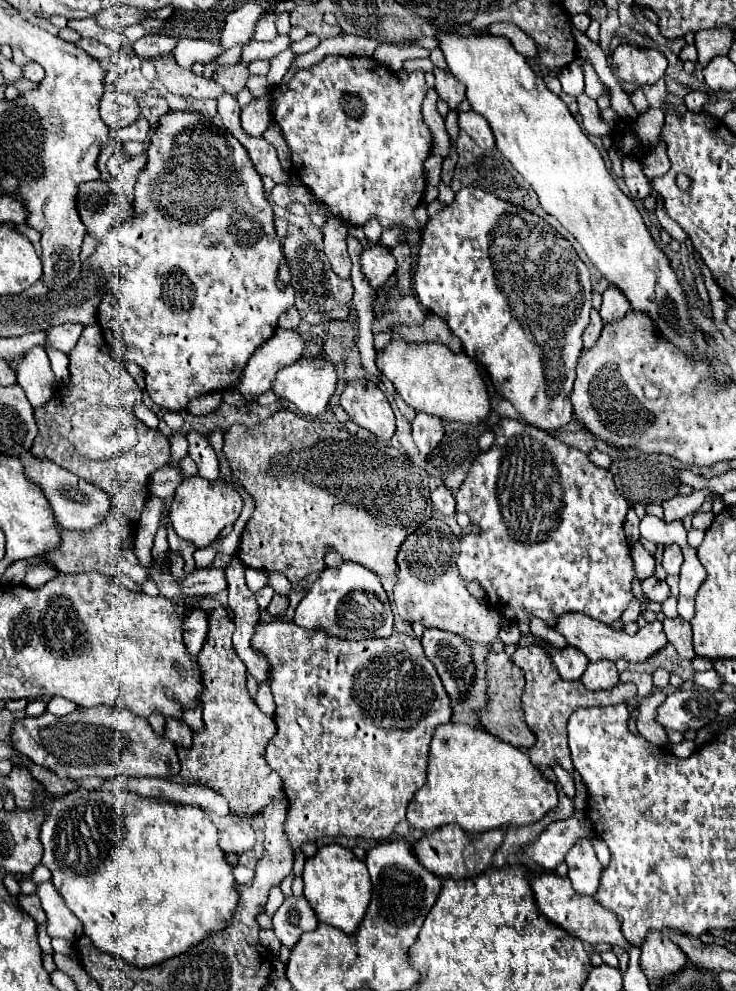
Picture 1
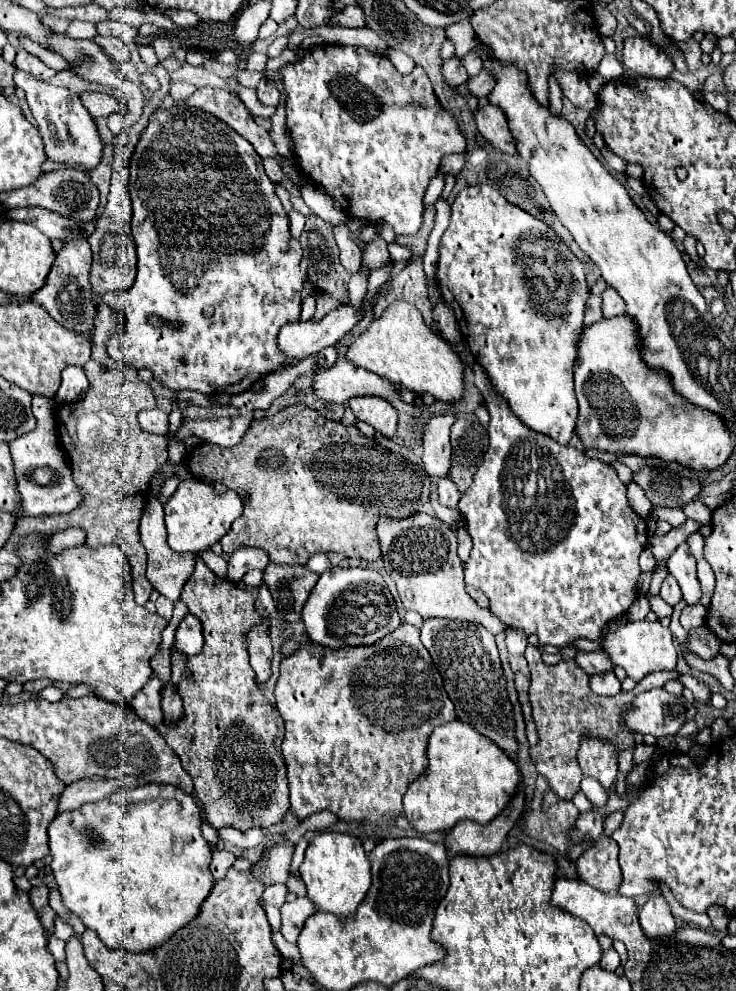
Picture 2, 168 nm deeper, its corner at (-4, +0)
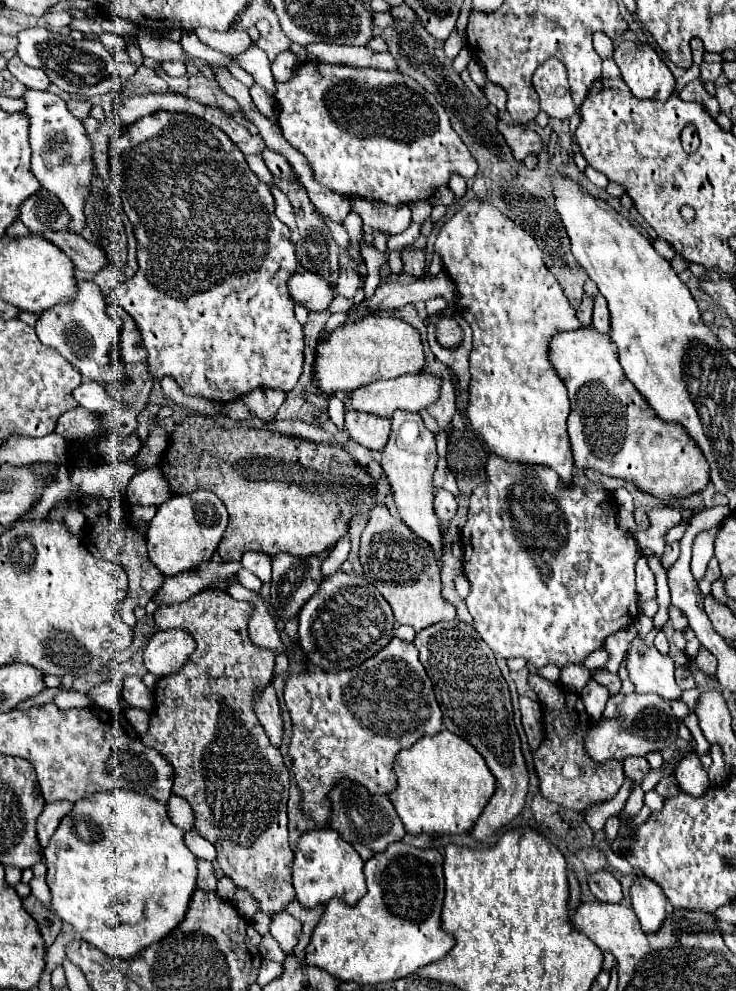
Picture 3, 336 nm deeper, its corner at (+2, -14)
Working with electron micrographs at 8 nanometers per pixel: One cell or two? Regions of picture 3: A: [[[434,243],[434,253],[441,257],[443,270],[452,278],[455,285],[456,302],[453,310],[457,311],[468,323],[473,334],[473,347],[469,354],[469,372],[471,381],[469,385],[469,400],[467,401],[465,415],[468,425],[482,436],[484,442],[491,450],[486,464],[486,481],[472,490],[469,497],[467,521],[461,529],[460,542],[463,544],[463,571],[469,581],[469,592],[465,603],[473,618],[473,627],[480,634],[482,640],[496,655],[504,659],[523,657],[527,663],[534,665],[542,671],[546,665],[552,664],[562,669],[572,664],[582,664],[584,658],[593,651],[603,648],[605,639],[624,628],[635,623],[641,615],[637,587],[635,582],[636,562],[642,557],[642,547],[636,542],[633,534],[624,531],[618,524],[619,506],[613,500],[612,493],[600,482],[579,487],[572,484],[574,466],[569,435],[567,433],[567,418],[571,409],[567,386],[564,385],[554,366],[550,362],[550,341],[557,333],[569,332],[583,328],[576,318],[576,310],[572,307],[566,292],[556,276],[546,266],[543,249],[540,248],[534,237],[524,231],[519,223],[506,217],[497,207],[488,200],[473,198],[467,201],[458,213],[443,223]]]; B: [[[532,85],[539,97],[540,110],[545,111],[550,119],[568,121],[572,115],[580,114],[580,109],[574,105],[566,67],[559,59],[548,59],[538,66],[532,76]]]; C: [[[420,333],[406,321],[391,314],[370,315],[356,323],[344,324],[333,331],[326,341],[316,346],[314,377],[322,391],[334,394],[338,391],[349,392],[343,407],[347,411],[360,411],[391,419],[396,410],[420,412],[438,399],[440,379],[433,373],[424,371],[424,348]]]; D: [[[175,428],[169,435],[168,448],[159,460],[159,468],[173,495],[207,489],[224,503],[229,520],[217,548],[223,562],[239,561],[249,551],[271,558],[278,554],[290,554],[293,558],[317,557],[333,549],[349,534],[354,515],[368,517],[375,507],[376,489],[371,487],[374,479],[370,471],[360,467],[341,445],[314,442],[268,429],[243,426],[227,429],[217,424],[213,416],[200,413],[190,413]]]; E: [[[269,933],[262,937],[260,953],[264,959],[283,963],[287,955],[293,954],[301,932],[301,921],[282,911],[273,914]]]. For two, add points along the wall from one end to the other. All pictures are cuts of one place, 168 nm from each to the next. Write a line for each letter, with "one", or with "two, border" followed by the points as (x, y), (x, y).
A: two, border (491, 454), (500, 454), (511, 461), (548, 465), (566, 485), (571, 483)
B: one
C: two, border (423, 370), (416, 374), (403, 374), (393, 379), (379, 379), (354, 387), (349, 392)
D: one
E: two, border (269, 932), (277, 944), (286, 956)

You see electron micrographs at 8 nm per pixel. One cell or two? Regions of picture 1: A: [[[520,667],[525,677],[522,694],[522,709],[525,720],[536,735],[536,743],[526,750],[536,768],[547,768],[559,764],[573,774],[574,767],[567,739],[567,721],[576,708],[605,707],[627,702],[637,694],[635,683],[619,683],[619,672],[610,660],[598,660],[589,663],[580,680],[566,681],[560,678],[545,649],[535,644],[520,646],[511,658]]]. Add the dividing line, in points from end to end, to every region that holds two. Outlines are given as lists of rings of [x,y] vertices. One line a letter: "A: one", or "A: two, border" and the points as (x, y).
A: two, border (579, 680), (590, 689), (609, 688), (618, 682)

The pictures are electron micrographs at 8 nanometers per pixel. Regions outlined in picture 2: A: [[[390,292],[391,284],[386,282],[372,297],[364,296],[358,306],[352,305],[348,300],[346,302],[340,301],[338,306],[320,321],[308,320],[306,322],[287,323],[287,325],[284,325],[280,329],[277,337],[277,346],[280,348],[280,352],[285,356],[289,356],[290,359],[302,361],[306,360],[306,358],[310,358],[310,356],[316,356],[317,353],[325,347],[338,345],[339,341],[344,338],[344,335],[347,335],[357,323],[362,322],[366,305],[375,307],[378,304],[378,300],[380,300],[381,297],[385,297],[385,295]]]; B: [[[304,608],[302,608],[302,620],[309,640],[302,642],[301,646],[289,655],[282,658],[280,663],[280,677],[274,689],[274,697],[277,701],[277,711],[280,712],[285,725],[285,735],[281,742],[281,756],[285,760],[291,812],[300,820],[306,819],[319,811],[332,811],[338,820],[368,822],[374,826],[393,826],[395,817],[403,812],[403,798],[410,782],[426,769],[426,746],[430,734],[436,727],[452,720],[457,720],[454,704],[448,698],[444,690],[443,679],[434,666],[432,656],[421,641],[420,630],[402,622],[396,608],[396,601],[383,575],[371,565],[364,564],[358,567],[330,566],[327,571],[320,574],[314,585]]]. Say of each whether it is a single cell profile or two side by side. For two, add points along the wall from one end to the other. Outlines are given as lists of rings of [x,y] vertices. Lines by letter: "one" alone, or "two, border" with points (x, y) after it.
A: one
B: two, border (403, 622), (371, 645), (344, 646), (332, 649), (309, 640)

